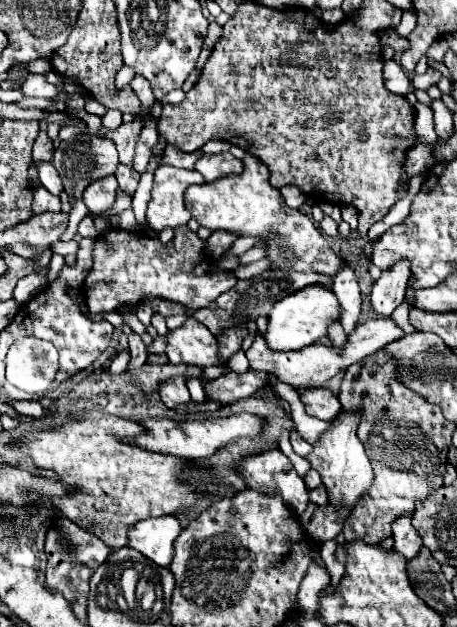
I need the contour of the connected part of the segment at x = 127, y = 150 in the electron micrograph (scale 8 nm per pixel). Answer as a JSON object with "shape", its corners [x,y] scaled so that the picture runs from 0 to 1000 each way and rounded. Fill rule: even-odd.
{"shape":[[[302,177],[298,180],[306,190],[289,193],[289,196],[267,196],[254,209],[232,209],[223,206],[219,215],[228,219],[241,219],[254,234],[258,234],[258,244],[263,244],[263,260],[276,263],[276,266],[289,266],[289,257],[293,257],[293,234],[298,234],[298,225],[302,225],[302,215],[311,209],[311,183],[319,183],[319,177]]]}

